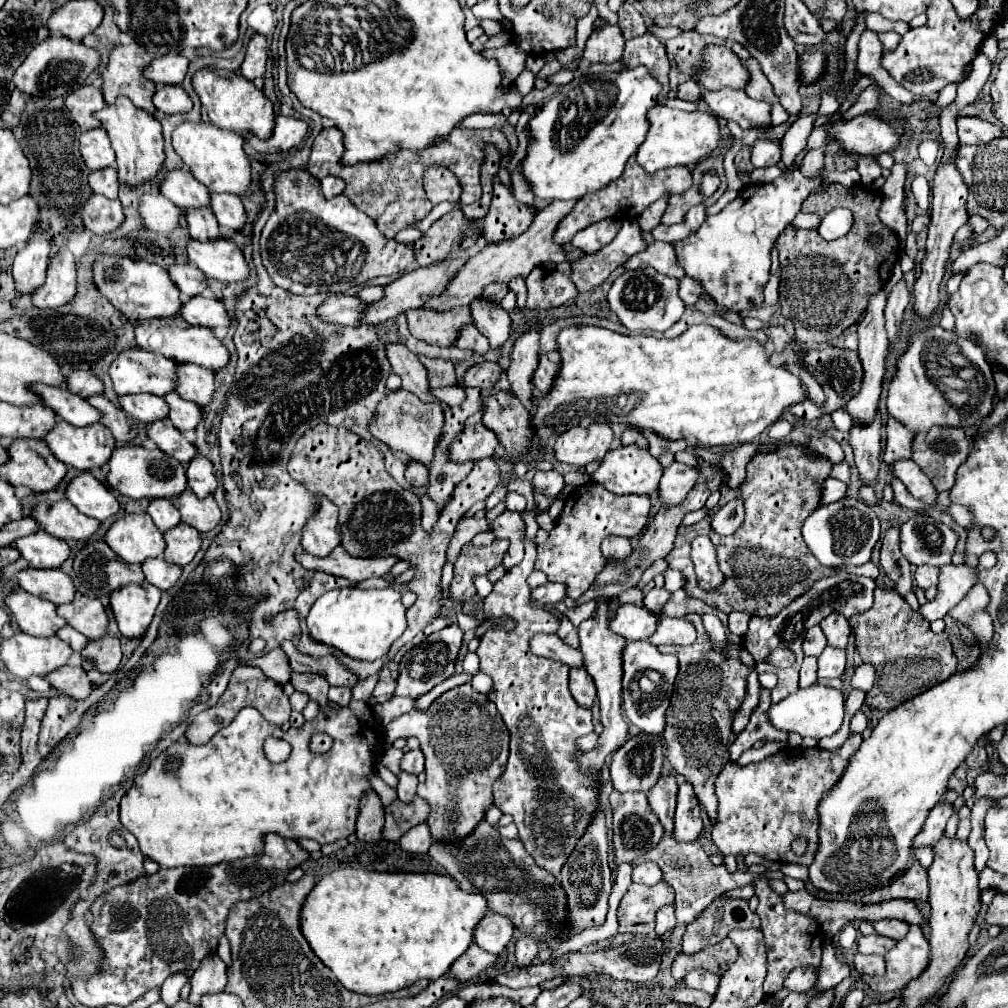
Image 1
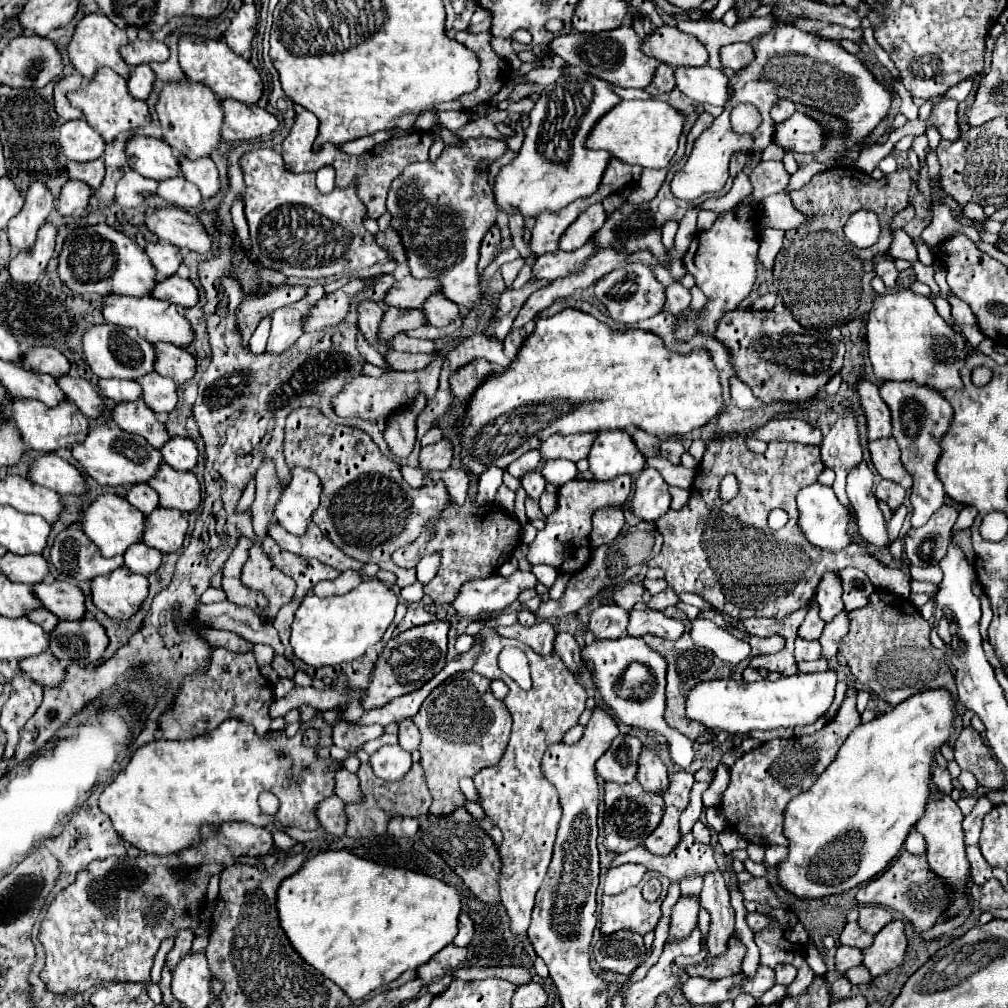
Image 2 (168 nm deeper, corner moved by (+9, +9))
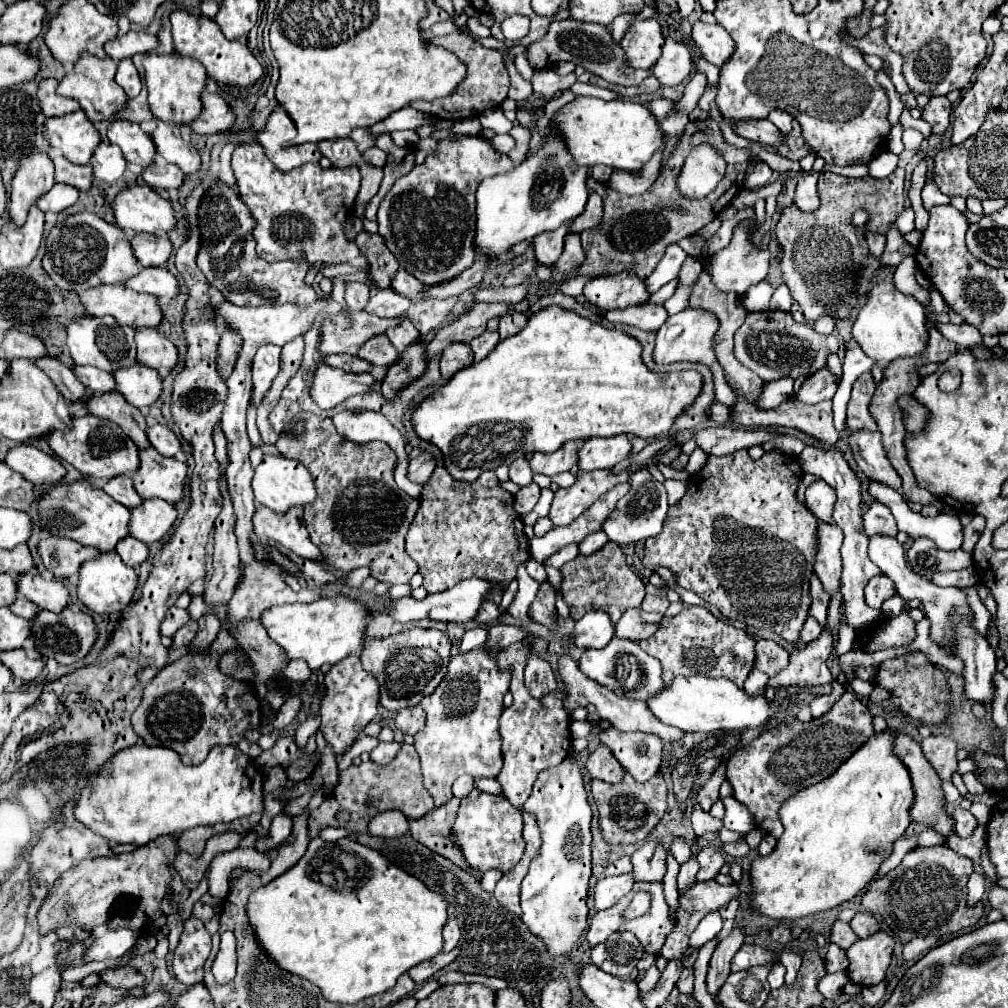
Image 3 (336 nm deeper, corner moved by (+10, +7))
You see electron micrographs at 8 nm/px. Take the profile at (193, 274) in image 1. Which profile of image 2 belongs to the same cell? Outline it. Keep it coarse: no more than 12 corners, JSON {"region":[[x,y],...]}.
{"region":[[148,244],[158,280],[174,276],[182,254],[172,244]]}

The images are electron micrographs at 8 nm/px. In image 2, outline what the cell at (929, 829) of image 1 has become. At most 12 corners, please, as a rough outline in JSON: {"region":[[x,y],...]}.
{"region":[[934,766],[932,778],[938,792],[952,792],[946,768]]}

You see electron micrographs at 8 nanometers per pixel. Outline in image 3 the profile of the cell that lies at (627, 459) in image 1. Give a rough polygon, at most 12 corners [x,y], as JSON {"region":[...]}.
{"region":[[627,434],[587,438],[579,470],[613,468],[627,460]]}

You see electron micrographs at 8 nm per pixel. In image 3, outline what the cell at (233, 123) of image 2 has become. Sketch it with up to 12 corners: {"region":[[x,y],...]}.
{"region":[[201,94],[201,114],[195,134],[225,132],[235,114],[219,94]]}

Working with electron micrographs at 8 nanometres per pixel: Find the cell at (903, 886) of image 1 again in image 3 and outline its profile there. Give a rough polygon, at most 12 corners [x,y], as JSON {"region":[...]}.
{"region":[[911,850],[869,884],[863,908],[907,944],[977,924],[973,862]]}

